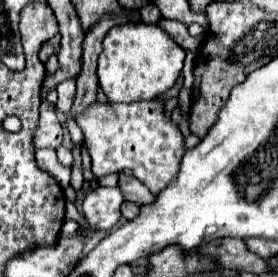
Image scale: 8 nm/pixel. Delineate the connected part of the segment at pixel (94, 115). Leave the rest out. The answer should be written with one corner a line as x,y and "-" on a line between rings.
160,98
132,104
94,102
76,118
76,124
84,132
84,146
92,158
96,178
130,170
148,190
164,190
168,182
176,180
186,146
178,124
164,114
164,102

